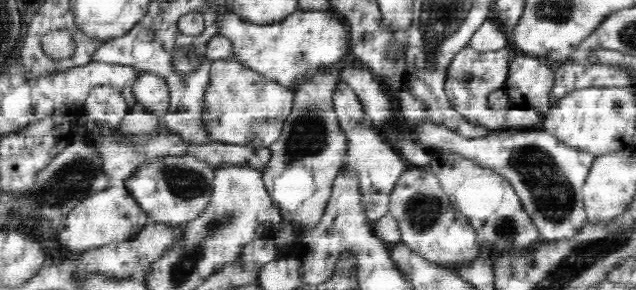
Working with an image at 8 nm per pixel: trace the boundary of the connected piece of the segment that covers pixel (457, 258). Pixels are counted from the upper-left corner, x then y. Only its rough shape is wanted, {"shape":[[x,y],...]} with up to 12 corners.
{"shape":[[434,171],[389,195],[401,241],[441,265],[480,253],[476,230]]}

